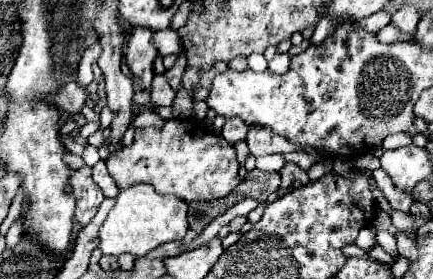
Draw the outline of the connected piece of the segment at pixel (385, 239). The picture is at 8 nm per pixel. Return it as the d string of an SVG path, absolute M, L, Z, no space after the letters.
M381 231L381 233L377 233L377 241L379 241L379 245L381 245L381 249L383 251L387 251L389 255L397 255L397 247L395 247L395 237L389 233L389 231Z

